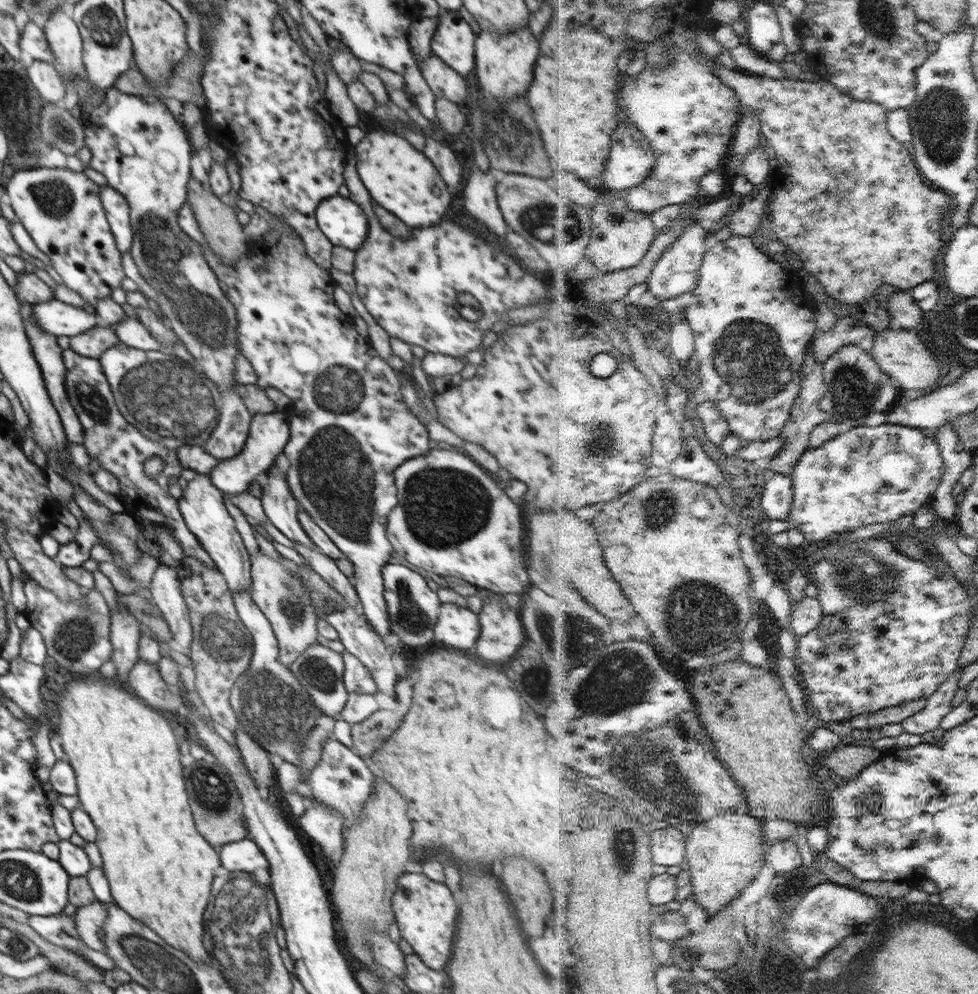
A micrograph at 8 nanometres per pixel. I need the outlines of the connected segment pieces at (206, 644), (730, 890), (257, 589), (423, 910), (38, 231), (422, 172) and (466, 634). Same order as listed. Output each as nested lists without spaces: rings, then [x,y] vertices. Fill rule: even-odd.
[[[192,556],[184,557],[177,568],[182,597],[186,602],[191,620],[192,642],[190,656],[183,655],[181,649],[178,648],[178,642],[173,639],[168,643],[171,650],[167,654],[178,665],[194,669],[195,688],[198,690],[200,704],[206,714],[214,723],[222,724],[234,732],[239,722],[230,704],[229,696],[238,678],[248,670],[253,655],[253,640],[247,628],[240,622],[232,591],[217,569],[206,567],[204,563],[192,559]]]
[[[729,810],[726,815],[710,819],[708,823],[699,824],[687,837],[687,858],[692,870],[693,885],[695,886],[695,898],[703,905],[710,917],[718,916],[725,910],[728,904],[732,904],[740,894],[746,890],[748,884],[752,884],[762,869],[768,867],[769,840],[764,833],[765,821],[753,817],[747,811],[736,812]]]
[[[258,552],[250,557],[252,586],[250,595],[258,609],[271,622],[278,639],[278,660],[288,668],[311,645],[321,642],[317,627],[316,608],[312,604],[310,591],[302,584],[302,578],[292,576],[278,560]]]
[[[404,872],[397,880],[397,892],[392,899],[395,922],[402,938],[412,946],[422,962],[432,970],[448,966],[453,953],[459,906],[457,898],[445,883],[430,880],[424,873]]]
[[[34,167],[16,170],[11,178],[5,180],[5,186],[16,218],[25,226],[36,246],[48,256],[51,260],[50,265],[70,290],[77,292],[94,306],[99,298],[110,297],[115,288],[121,288],[122,281],[127,280],[127,276],[122,269],[122,253],[100,202],[99,184],[88,179],[84,173],[68,168]]]
[[[367,130],[367,134],[354,147],[360,180],[372,198],[408,226],[424,228],[438,224],[446,214],[452,196],[432,162],[422,152],[418,152],[410,141],[406,142],[404,137],[373,130]]]
[[[442,603],[440,615],[433,628],[434,644],[454,648],[454,652],[474,652],[474,645],[478,640],[480,629],[478,614],[474,614],[469,608],[462,608],[456,604]]]

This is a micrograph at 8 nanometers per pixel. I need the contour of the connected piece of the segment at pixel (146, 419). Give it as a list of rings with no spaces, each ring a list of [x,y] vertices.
[[[119,343],[100,358],[118,410],[142,434],[161,441],[168,449],[182,445],[204,446],[218,424],[222,392],[215,382],[195,371],[194,364],[161,350],[140,350]]]

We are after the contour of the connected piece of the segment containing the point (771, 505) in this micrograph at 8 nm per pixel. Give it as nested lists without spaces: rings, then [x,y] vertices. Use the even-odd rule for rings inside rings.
[[[769,474],[763,495],[763,507],[774,520],[790,521],[795,503],[795,484],[787,474]]]

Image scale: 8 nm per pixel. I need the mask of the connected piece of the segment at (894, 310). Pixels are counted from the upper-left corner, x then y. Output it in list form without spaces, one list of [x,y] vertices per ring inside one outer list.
[[[904,289],[896,293],[889,305],[889,310],[897,326],[912,331],[918,328],[926,318],[925,310],[920,306],[916,297],[911,291]]]

